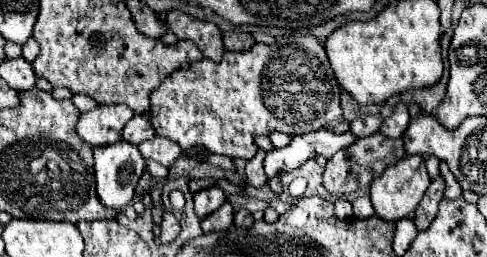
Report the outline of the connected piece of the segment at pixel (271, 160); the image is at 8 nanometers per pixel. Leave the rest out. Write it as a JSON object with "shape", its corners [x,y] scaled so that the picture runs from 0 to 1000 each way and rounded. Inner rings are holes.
{"shape":[[[657,502],[632,525],[608,525],[587,572],[554,580],[546,595],[546,619],[542,619],[546,681],[571,689],[579,673],[604,665],[645,603],[661,603],[674,619],[698,580],[706,580],[706,564],[723,564],[723,549],[735,549],[735,541],[719,510],[694,525],[674,502]]]}

